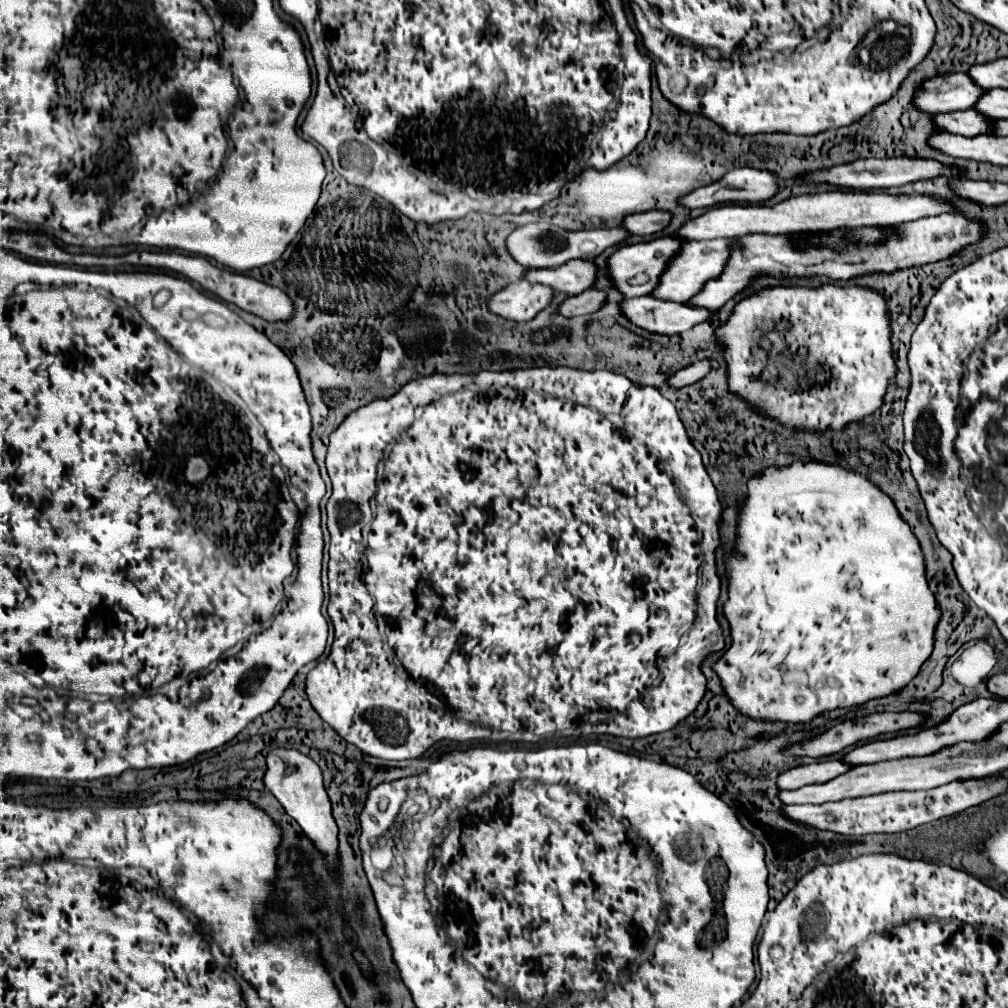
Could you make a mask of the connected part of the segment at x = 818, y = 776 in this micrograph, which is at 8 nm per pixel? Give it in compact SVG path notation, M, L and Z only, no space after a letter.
M824 761L824 763L812 763L812 765L800 765L794 769L784 771L778 777L780 789L796 789L810 783L828 783L828 779L834 779L846 771L850 771L854 765L844 761Z

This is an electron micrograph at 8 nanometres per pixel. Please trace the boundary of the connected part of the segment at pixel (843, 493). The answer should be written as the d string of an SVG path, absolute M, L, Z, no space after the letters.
M804 459L804 463L790 463L788 467L768 467L768 471L764 471L764 475L756 475L756 479L748 479L748 491L744 495L744 505L740 505L740 515L738 515L738 527L736 527L736 541L734 541L734 549L730 553L726 553L724 557L724 565L726 565L726 575L730 579L728 583L728 601L724 603L724 617L730 623L730 637L732 637L732 645L728 651L724 651L724 655L720 657L720 661L714 665L714 671L718 673L720 681L722 681L722 689L726 693L726 697L730 699L732 707L744 715L750 717L752 721L758 723L810 723L814 721L818 715L826 713L826 711L834 711L834 709L842 709L842 707L856 707L862 705L870 699L882 699L888 697L892 693L898 693L900 689L904 689L920 671L920 667L908 667L910 663L924 663L928 659L928 653L934 651L934 639L936 639L936 627L940 621L940 607L936 603L936 595L930 589L928 583L928 575L926 575L926 563L924 563L924 553L920 551L920 543L916 539L916 535L912 533L910 525L904 523L904 519L900 519L896 505L892 503L892 499L888 499L872 481L868 481L864 475L860 475L858 471L844 471L844 467L836 467L830 463L816 463L816 459Z

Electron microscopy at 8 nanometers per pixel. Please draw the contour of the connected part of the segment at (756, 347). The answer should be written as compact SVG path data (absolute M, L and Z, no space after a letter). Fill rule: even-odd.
M822 285L818 289L764 289L740 301L728 323L720 327L716 335L724 343L726 351L730 392L748 397L752 403L764 409L766 415L794 427L824 431L830 425L832 429L840 431L846 423L864 419L864 415L874 413L882 405L886 381L896 373L890 347L886 301L872 289L840 285ZM770 333L776 333L782 345L774 347L772 339L768 337Z

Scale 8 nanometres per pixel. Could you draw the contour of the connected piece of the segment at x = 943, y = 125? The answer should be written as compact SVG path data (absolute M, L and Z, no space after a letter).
M968 109L968 111L952 111L952 113L934 115L934 123L942 131L974 137L974 135L988 135L988 123L996 123L996 121L988 119L986 115L980 115L974 109Z

